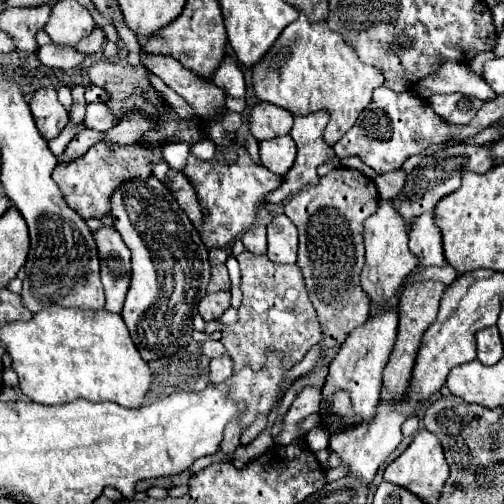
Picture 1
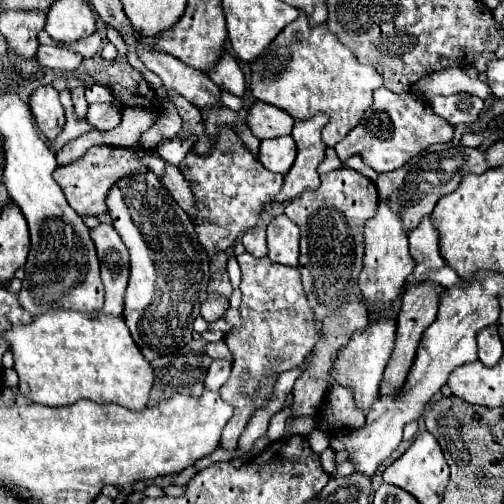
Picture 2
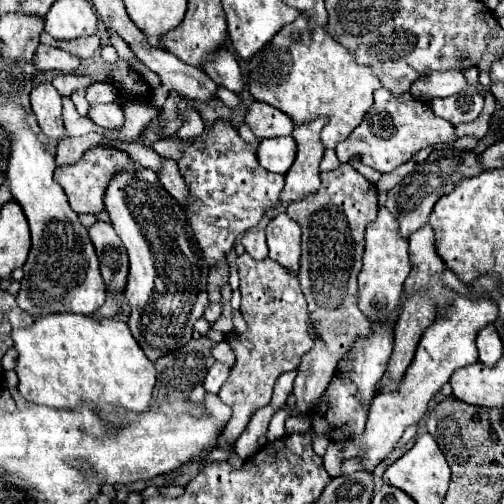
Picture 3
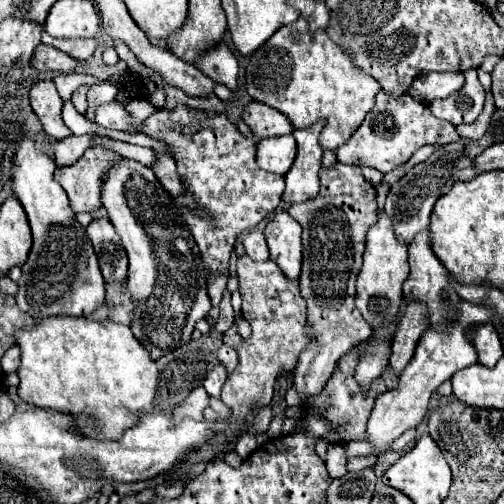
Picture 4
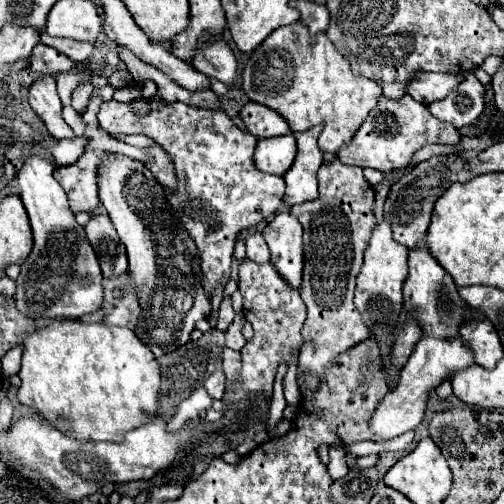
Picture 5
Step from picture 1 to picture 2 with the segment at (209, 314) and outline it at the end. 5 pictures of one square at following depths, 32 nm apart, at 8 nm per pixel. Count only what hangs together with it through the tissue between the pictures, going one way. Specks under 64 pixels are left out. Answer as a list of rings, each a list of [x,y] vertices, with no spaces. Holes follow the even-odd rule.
[[[220,296],[220,298],[216,298],[216,300],[206,300],[204,304],[202,304],[202,318],[206,320],[206,322],[214,322],[214,320],[218,320],[218,318],[222,318],[222,314],[224,314],[224,310],[228,308],[228,300],[224,298],[224,296]]]

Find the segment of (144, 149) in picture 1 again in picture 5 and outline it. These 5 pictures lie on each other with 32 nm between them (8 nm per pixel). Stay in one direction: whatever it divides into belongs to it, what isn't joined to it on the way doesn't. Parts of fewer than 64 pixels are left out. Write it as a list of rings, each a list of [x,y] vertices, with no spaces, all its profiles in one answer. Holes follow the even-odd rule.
[[[86,152],[76,160],[76,164],[54,168],[54,178],[60,182],[64,192],[68,194],[70,208],[74,214],[92,212],[98,206],[98,186],[96,174],[102,152]]]

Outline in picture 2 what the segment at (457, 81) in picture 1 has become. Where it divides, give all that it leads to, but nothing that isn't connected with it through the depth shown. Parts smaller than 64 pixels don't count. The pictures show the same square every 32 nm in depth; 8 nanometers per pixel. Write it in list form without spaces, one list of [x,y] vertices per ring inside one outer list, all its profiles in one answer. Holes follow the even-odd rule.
[[[450,66],[446,70],[428,74],[428,76],[420,78],[416,84],[412,84],[410,90],[414,96],[420,96],[424,102],[438,94],[446,96],[446,94],[458,94],[458,92],[468,92],[468,94],[474,94],[480,98],[492,96],[488,84],[480,82],[478,78],[472,80],[470,76],[466,76],[466,70],[458,68],[458,66]]]

